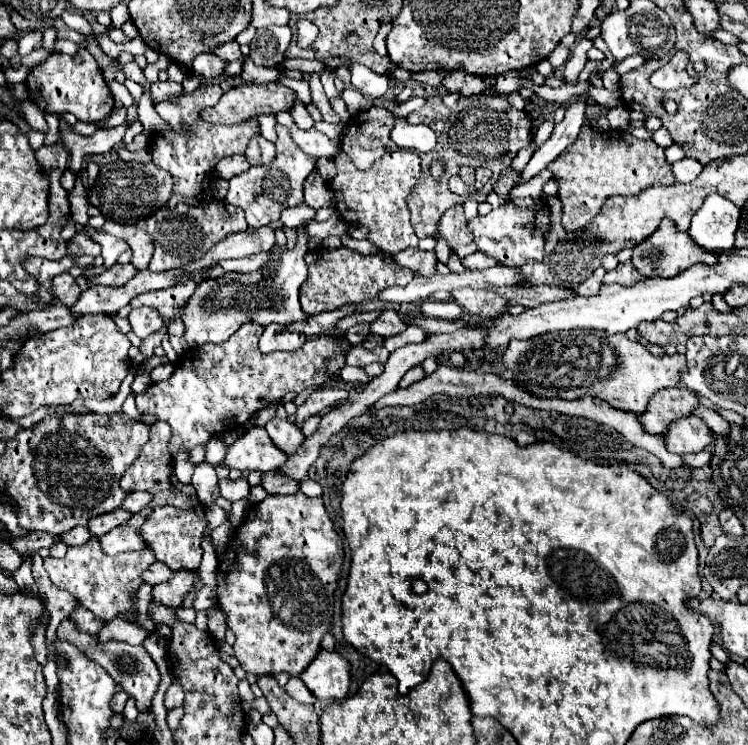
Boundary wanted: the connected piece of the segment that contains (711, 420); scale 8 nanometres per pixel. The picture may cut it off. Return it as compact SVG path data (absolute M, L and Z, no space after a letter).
M699 407L699 411L695 411L695 415L699 417L699 419L703 419L705 423L707 423L707 427L713 431L713 433L717 433L717 435L727 435L727 431L729 431L729 423L721 417L721 415L717 415L715 411L711 411L711 409L707 409L707 407Z

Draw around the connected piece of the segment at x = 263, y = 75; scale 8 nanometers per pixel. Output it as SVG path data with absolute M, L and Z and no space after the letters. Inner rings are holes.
M243 57L243 71L241 71L241 77L247 81L247 83L275 83L277 77L279 77L279 69L273 69L273 67L261 67L261 65L255 65L251 61L251 57Z

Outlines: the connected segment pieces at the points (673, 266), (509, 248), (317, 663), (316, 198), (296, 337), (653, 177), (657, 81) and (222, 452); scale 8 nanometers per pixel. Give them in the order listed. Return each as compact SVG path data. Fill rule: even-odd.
M663 219L663 223L659 223L659 227L647 239L643 239L643 243L637 243L633 247L631 263L637 269L647 271L647 275L655 275L655 271L667 271L661 275L675 277L675 275L679 275L679 271L683 271L695 263L715 263L715 255L717 255L717 251L699 251L699 247L695 247L695 243L691 243L691 235L687 231L679 231L675 227L675 223L671 223L671 219Z
M541 199L509 201L507 205L501 205L487 215L473 217L467 225L473 229L479 251L497 259L501 265L521 267L529 259L537 259L537 261L543 259L543 233L549 227L549 211Z
M321 649L301 673L301 681L319 699L343 699L351 685L351 663L337 651Z
M311 171L311 175L307 177L307 183L303 183L303 203L311 209L319 209L319 207L333 207L335 199L331 195L329 185L325 183L325 179L319 175L319 171Z
M267 325L261 339L259 339L259 349L263 353L271 351L295 351L307 341L305 335L301 333L289 333L281 325Z
M583 127L575 143L561 153L549 167L559 187L559 199L563 203L561 225L567 233L583 229L601 209L603 201L611 195L639 195L651 185L673 185L671 165L665 161L665 149L653 139L637 139L627 131L611 129L609 133L593 127Z
M677 51L667 65L663 65L659 71L651 75L651 85L665 91L691 87L697 82L697 79L687 75L688 62L688 53Z
M213 437L209 440L207 445L207 453L205 455L205 462L212 465L219 465L227 453L227 446L219 437Z

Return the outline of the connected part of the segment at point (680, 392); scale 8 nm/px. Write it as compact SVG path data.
M671 387L657 391L649 401L647 411L639 413L637 417L647 433L661 435L671 421L691 415L697 405L699 401L695 391L689 391L687 387Z

